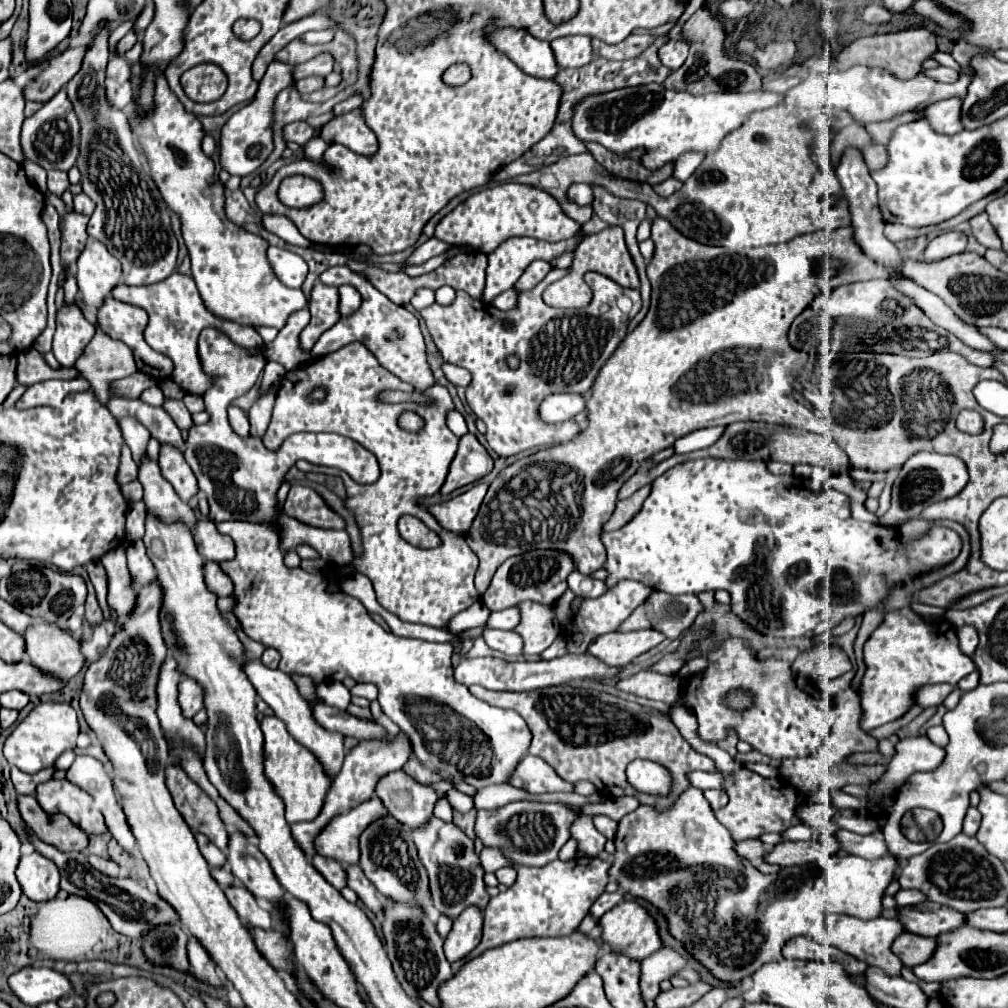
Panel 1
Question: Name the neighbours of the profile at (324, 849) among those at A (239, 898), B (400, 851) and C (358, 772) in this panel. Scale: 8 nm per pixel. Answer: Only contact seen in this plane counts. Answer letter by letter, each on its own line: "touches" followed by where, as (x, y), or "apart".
A: apart
B: touches (365, 829)
C: touches (335, 817)

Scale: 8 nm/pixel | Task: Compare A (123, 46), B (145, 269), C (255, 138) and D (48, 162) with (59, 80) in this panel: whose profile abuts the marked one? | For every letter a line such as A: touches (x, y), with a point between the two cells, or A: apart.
A: apart
B: touches (80, 65)
C: apart
D: touches (55, 94)

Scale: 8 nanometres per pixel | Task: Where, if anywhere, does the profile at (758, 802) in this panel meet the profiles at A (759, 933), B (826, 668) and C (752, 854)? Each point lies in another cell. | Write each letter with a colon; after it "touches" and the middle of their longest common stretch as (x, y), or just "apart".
A: touches (724, 827)
B: apart
C: touches (745, 839)

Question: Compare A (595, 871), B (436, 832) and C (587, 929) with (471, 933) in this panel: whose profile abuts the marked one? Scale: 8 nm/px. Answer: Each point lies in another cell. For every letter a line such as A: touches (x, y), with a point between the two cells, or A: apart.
A: touches (478, 943)
B: touches (466, 907)
C: apart

